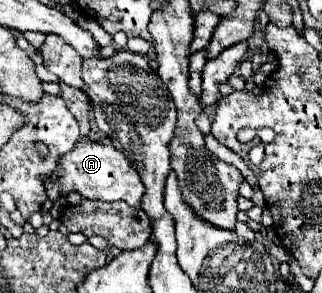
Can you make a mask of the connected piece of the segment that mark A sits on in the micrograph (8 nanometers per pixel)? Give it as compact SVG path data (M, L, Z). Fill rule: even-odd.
M88 140L78 142L68 154L62 154L58 158L56 170L44 178L44 188L50 202L56 202L58 198L70 192L78 192L82 198L90 200L124 200L134 208L140 208L140 198L144 194L144 184L136 168L124 158L124 154L120 154L120 150L116 150L114 146L104 146Z

